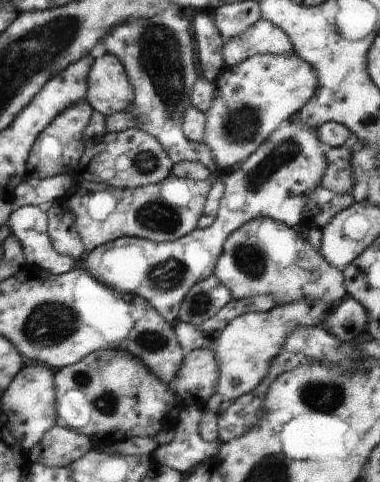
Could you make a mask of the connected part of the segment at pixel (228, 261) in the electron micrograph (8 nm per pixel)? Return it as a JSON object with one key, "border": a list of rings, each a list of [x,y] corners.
{"border":[[[259,218],[244,223],[241,231],[251,239],[225,240],[222,254],[213,269],[213,275],[230,291],[233,298],[272,295],[277,306],[311,298],[334,306],[346,297],[342,271],[333,267],[316,249],[312,249],[312,245],[297,230],[271,218]]]}

